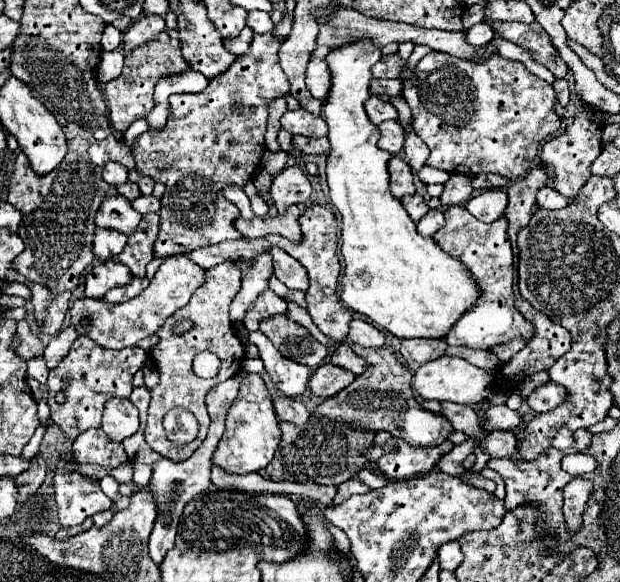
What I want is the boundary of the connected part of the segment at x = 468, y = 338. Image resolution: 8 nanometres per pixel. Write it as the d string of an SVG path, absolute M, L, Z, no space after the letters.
M450 206L446 208L446 224L442 230L434 234L434 240L438 246L462 260L482 284L482 298L474 304L470 312L466 312L454 328L448 332L444 338L448 344L454 346L468 346L468 348L480 348L480 350L490 350L496 344L506 344L510 338L532 338L534 336L534 326L532 322L524 320L522 314L514 308L514 292L512 292L512 280L514 280L514 266L512 266L512 246L506 234L508 220L502 216L492 224L484 224L470 216L466 208L462 206Z

